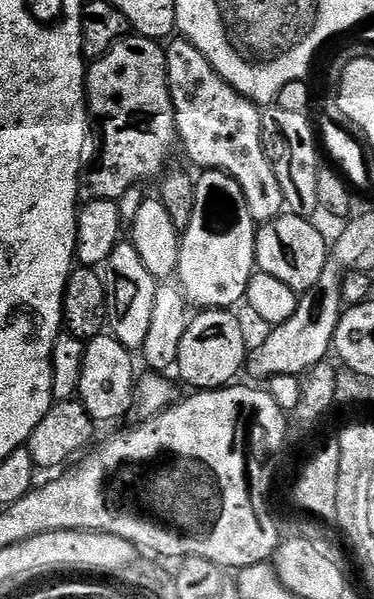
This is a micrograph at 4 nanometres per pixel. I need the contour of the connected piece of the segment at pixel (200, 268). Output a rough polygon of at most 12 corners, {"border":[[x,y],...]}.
{"border":[[236,178],[195,179],[176,280],[195,309],[245,301],[256,225]]}

